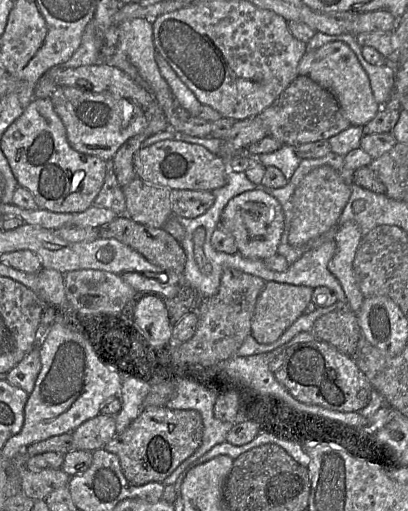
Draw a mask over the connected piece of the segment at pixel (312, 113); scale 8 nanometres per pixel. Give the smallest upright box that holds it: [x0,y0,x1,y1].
[248,75,352,147]

